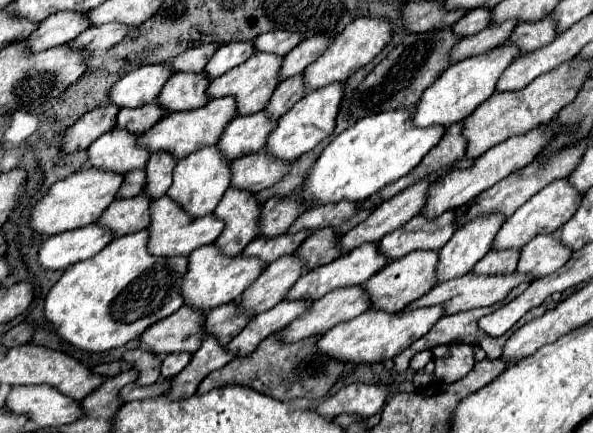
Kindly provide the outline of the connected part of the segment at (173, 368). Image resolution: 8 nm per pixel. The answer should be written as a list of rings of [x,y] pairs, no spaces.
[[[177,353],[177,355],[167,355],[163,359],[163,367],[161,367],[161,377],[169,379],[169,377],[175,377],[177,373],[181,373],[187,363],[191,361],[191,355],[189,353]]]

